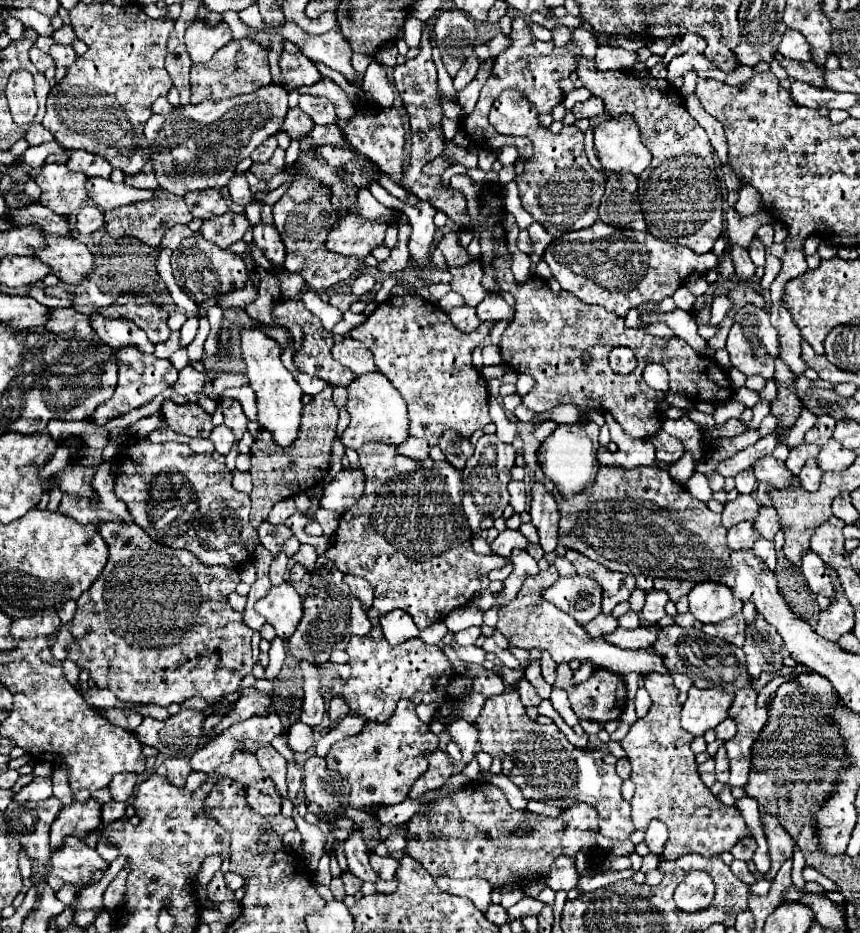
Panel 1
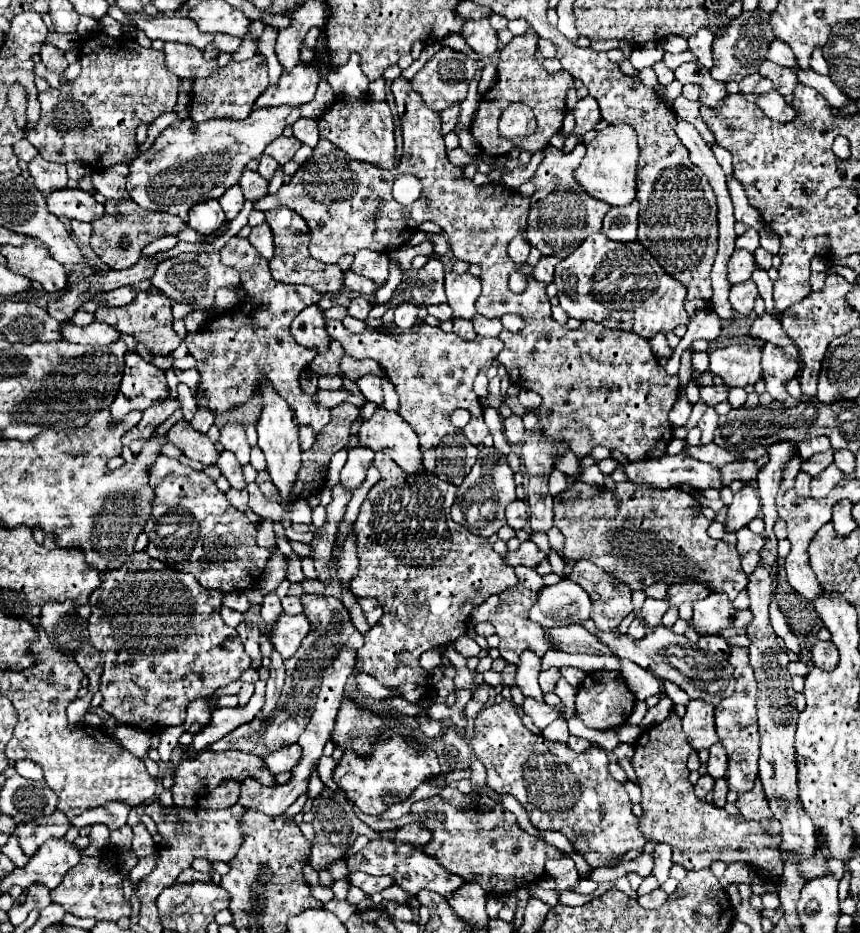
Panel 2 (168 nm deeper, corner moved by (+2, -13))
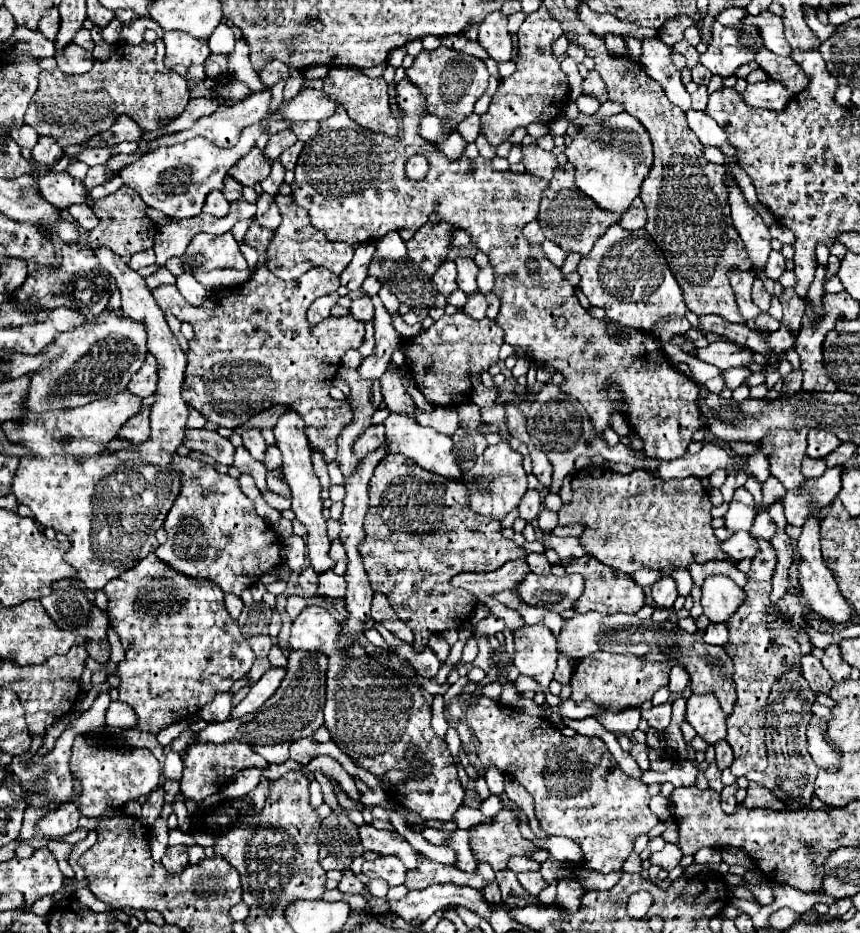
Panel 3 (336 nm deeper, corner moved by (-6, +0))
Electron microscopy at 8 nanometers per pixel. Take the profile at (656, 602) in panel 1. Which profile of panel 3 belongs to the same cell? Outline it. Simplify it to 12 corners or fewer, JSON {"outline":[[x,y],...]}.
{"outline":[[671,576],[653,584],[657,606],[671,610],[677,596],[677,584]]}

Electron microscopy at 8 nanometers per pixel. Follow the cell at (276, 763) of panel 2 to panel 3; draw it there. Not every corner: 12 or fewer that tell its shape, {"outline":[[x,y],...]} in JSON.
{"outline":[[289,742],[251,748],[271,764],[289,760]]}

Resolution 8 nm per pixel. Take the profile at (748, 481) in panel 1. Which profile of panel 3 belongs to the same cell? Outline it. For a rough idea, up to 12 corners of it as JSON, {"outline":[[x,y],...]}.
{"outline":[[739,488],[729,502],[725,528],[749,530],[755,510],[753,496]]}

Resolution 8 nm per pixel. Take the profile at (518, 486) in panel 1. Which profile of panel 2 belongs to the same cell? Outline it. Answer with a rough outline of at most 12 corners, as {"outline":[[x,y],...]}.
{"outline":[[515,499],[507,507],[509,527],[527,525],[527,503]]}

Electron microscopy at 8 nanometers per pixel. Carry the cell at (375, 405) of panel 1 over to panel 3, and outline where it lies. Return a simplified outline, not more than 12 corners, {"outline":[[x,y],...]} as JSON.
{"outline":[[403,414],[385,420],[389,452],[461,482],[451,436]]}

